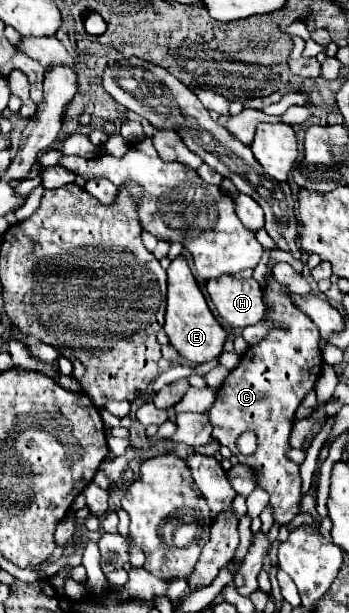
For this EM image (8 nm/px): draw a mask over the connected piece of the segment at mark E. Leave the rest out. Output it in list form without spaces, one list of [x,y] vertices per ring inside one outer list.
[[[177,256],[169,270],[169,292],[167,292],[167,314],[165,314],[165,334],[169,338],[169,344],[189,362],[189,364],[203,364],[213,358],[219,358],[223,352],[223,344],[227,338],[227,332],[217,322],[217,318],[211,314],[205,296],[201,294],[187,260],[183,256]]]

